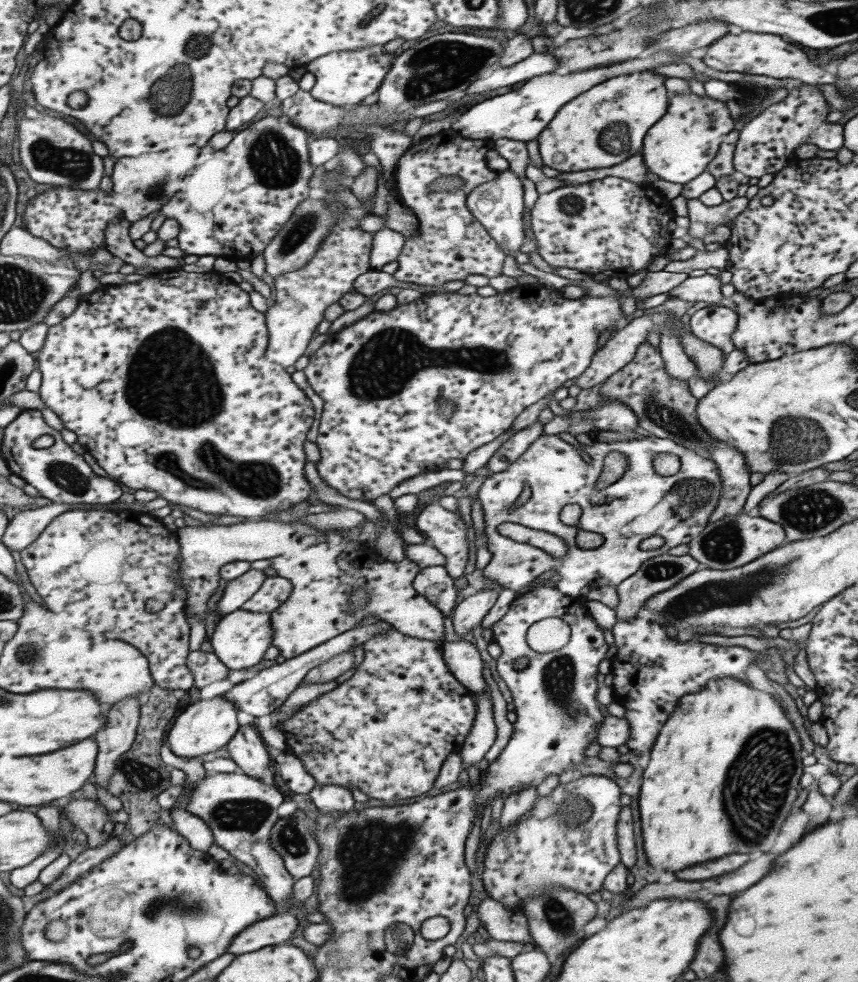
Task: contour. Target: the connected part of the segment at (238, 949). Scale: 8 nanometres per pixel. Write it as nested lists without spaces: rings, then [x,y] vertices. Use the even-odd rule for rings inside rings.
[[[290,911],[258,920],[238,932],[227,945],[229,954],[245,954],[259,948],[288,942],[289,936],[297,929],[297,919]]]

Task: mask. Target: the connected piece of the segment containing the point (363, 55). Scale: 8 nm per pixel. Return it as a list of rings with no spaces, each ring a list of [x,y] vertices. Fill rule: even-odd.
[[[383,45],[330,52],[308,62],[300,71],[311,73],[315,77],[314,85],[308,90],[309,94],[319,102],[337,106],[361,102],[365,96],[377,90],[394,59],[393,52],[383,53]]]

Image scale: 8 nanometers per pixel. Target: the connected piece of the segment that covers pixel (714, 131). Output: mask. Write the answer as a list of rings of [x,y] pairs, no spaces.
[[[669,93],[666,111],[652,124],[643,135],[640,149],[646,170],[656,174],[661,180],[685,185],[703,173],[709,160],[715,157],[718,146],[731,126],[730,112],[726,104],[713,100],[707,95],[697,96],[693,93]]]

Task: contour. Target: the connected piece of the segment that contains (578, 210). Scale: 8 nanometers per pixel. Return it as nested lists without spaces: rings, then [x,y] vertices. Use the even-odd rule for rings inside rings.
[[[608,176],[599,180],[592,180],[591,182],[583,182],[576,185],[563,185],[559,188],[551,189],[545,194],[539,194],[533,208],[530,210],[530,228],[533,232],[533,236],[536,244],[536,252],[541,258],[549,264],[549,266],[555,268],[575,268],[579,272],[583,272],[587,275],[601,274],[601,272],[620,272],[623,276],[633,275],[637,271],[646,271],[651,260],[655,256],[665,256],[669,252],[669,248],[675,243],[670,239],[670,235],[667,232],[666,224],[669,220],[674,218],[674,213],[670,208],[667,200],[655,187],[651,186],[647,182],[641,184],[635,184],[630,180],[615,178]]]

